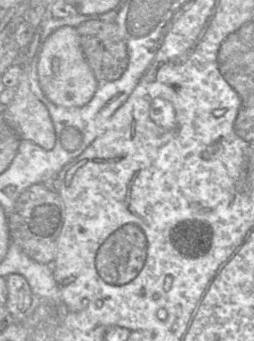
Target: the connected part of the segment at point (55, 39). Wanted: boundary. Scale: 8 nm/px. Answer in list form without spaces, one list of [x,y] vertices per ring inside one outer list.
[[[63,26],[47,37],[41,47],[37,69],[45,96],[54,104],[67,108],[86,105],[99,84],[82,52],[76,28],[71,26]]]

